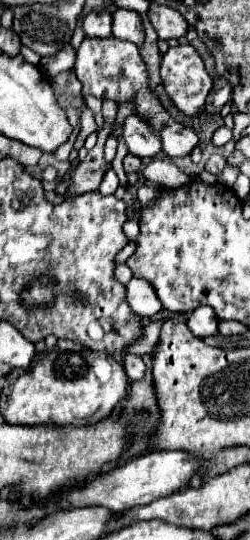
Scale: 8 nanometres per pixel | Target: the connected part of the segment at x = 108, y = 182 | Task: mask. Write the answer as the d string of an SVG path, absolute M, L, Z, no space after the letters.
M111 168L111 170L107 170L107 174L105 174L105 178L103 178L101 186L99 186L99 192L103 196L109 196L109 194L115 194L117 188L119 188L119 178L117 178L117 174Z

